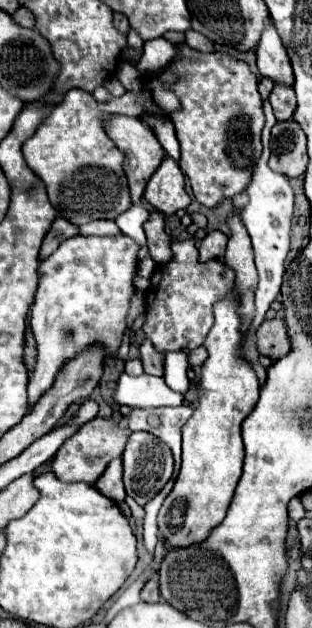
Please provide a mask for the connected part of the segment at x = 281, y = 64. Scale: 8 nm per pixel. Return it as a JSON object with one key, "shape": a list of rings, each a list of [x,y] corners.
{"shape":[[[269,19],[265,21],[265,29],[261,33],[255,53],[257,53],[257,67],[263,77],[281,81],[285,85],[293,85],[293,71],[291,71],[289,57],[285,53],[281,37],[277,35]]]}

